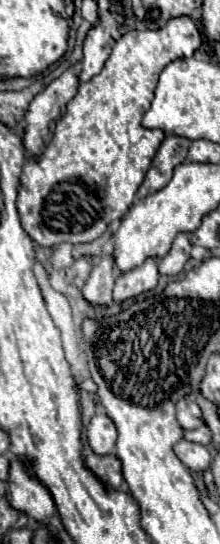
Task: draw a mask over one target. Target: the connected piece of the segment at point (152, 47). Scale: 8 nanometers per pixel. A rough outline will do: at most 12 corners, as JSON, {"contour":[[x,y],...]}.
{"contour":[[189,16],[131,30],[83,82],[17,210],[39,246],[125,216],[161,140],[157,78]]}

